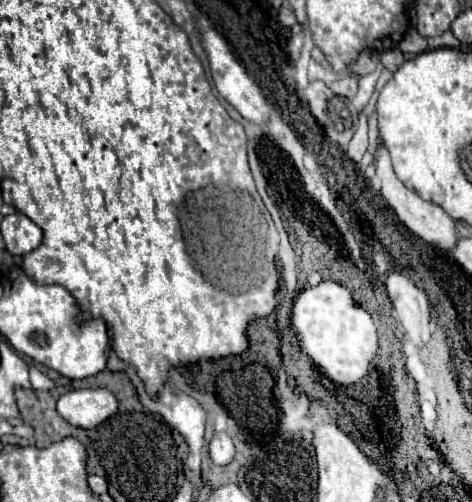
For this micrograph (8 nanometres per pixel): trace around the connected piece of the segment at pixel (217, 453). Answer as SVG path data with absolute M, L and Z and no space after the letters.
M216 432L208 444L208 452L210 452L210 460L216 466L224 466L228 462L232 462L234 458L234 444L232 438L224 432Z

